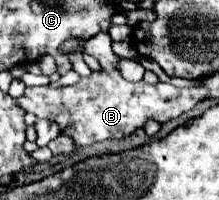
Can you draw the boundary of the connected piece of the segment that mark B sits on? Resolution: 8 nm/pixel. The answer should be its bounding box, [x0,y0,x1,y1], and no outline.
[17,31,203,145]

